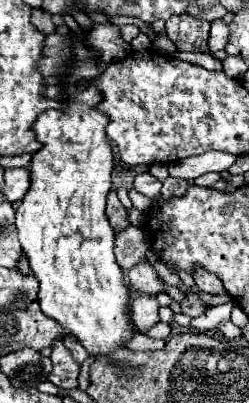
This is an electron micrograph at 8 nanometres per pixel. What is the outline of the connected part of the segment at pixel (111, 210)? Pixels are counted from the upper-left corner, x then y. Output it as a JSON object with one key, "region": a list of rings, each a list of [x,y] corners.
{"region":[[[111,190],[107,196],[106,215],[114,231],[124,229],[130,224],[128,212],[118,199],[115,190]]]}

